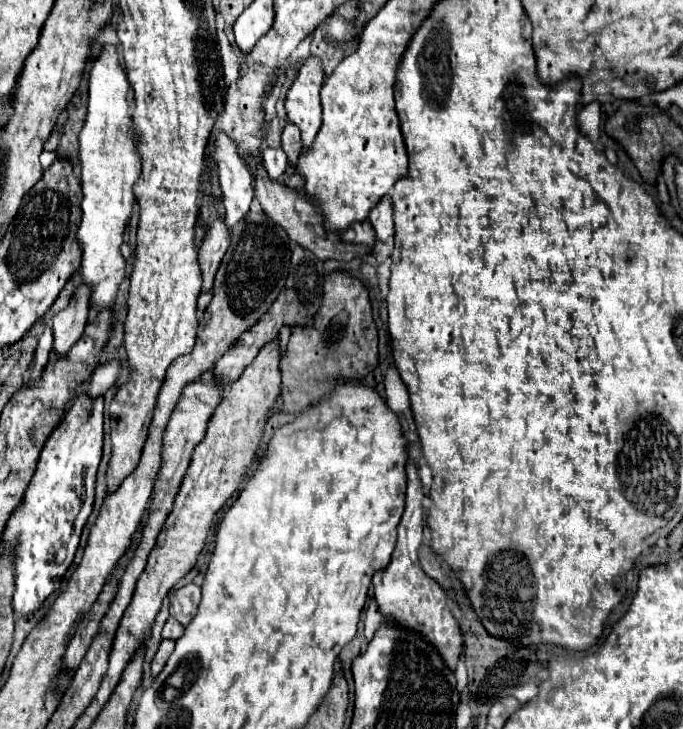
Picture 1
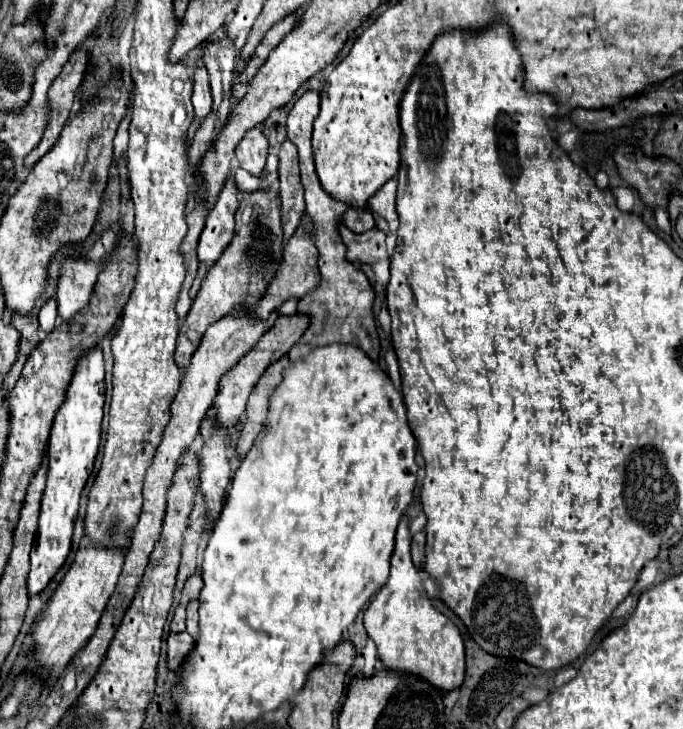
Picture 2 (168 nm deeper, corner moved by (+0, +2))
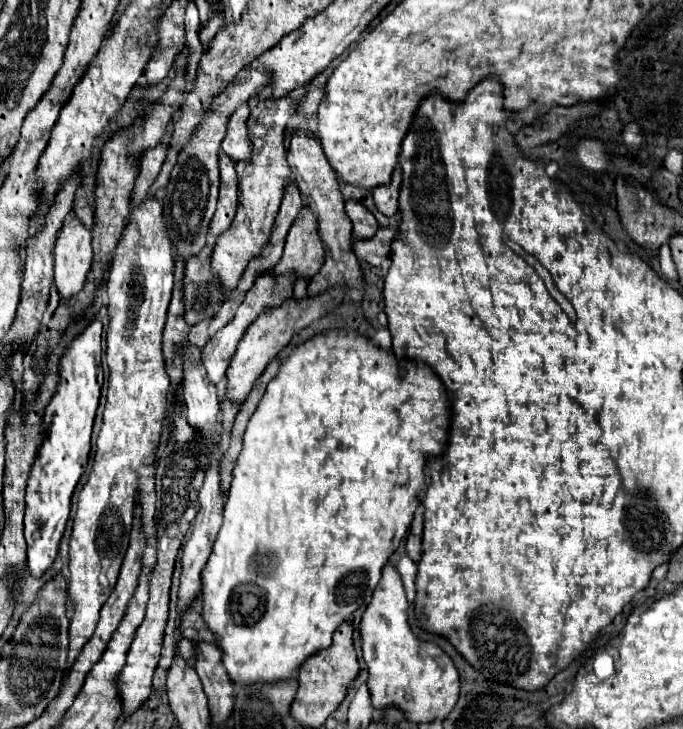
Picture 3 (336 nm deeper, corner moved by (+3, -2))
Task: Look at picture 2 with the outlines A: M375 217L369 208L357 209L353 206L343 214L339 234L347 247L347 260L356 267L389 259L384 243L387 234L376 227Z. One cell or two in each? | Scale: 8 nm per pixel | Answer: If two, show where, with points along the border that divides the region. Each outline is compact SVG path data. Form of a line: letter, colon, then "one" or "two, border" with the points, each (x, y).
A: two, border (342, 223), (349, 229), (357, 232), (375, 227)

